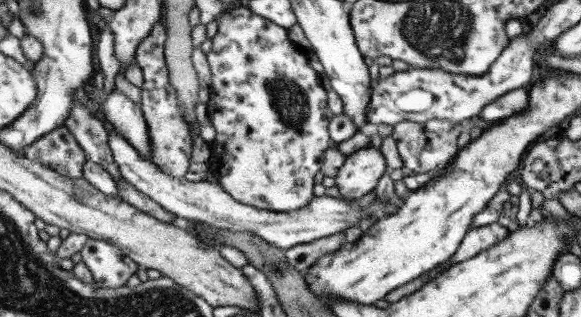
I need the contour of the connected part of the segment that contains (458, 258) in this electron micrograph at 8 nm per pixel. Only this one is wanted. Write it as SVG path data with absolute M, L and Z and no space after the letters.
M497 222L484 224L480 227L470 227L461 239L456 251L446 261L448 268L451 265L474 257L480 250L490 247L492 243L502 241L509 232L507 227Z

